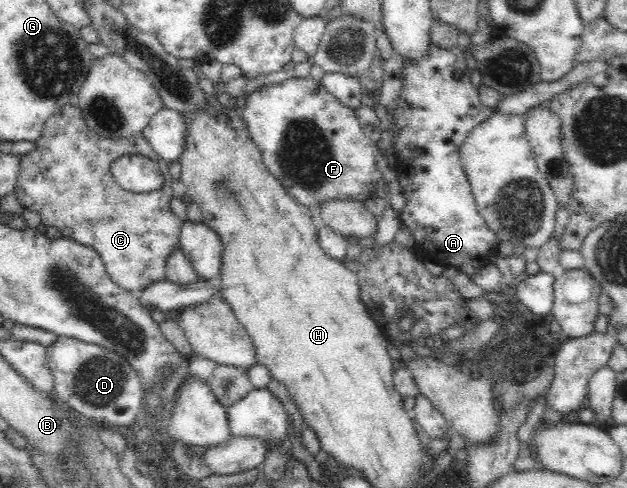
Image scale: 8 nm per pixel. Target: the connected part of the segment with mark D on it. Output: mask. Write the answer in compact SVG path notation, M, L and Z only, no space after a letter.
M67 336L46 347L47 365L54 375L53 401L76 416L83 416L110 427L133 427L144 408L143 388L129 362L109 350Z

